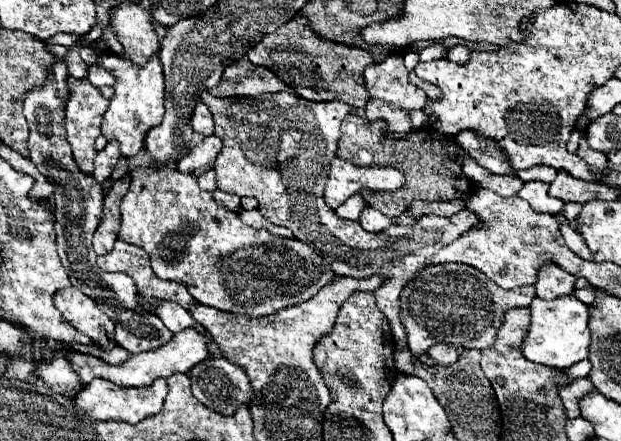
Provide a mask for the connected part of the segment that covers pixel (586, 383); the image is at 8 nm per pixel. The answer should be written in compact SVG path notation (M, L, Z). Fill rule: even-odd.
M577 379L575 383L559 389L559 397L563 401L563 407L565 407L565 413L569 419L579 417L579 397L589 393L591 389L595 389L595 387L591 385L589 379Z

